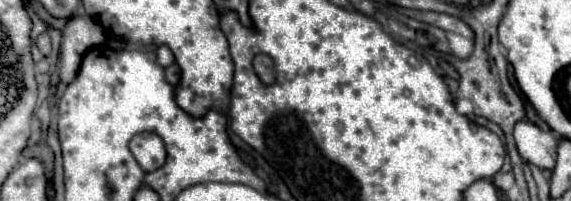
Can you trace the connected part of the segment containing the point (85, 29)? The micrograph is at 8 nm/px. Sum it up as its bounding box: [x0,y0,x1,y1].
[59,16,105,84]

